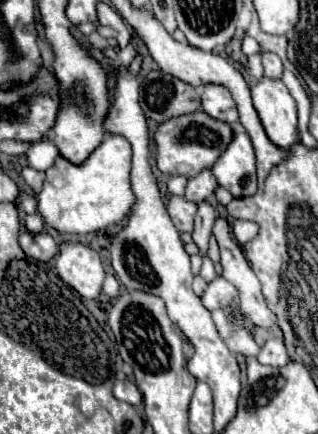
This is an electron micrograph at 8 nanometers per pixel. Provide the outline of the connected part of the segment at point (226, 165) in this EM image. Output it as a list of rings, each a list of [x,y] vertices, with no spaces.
[[[236,126],[236,136],[212,166],[212,174],[234,198],[248,198],[256,194],[256,158],[244,128]]]

